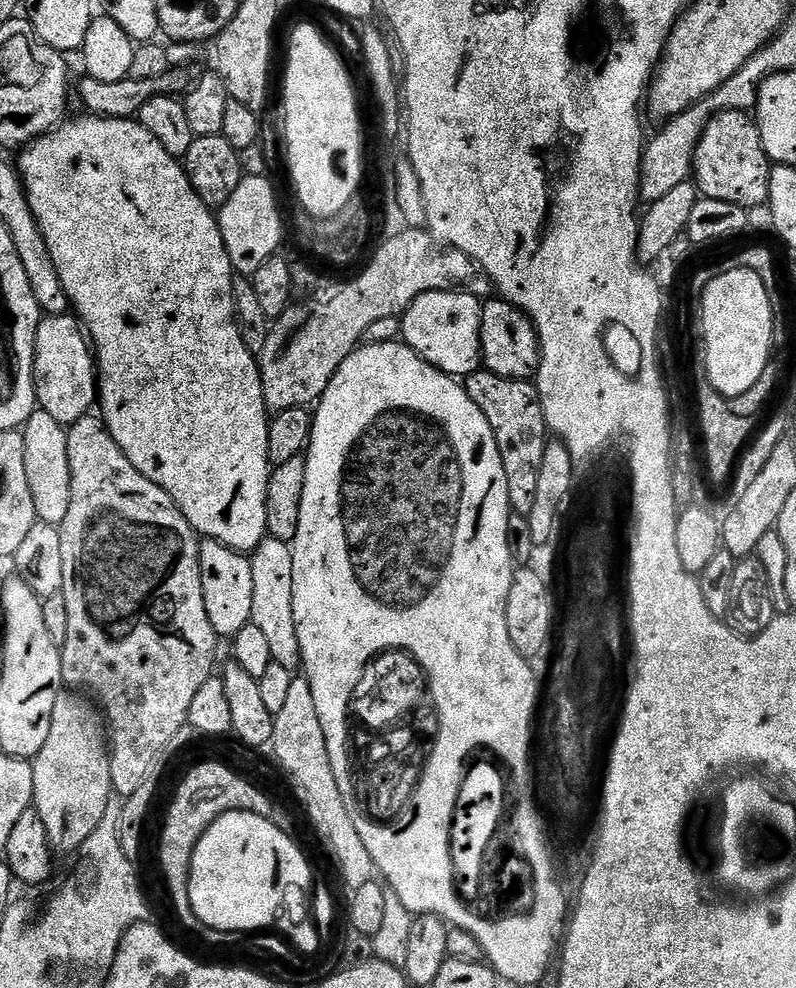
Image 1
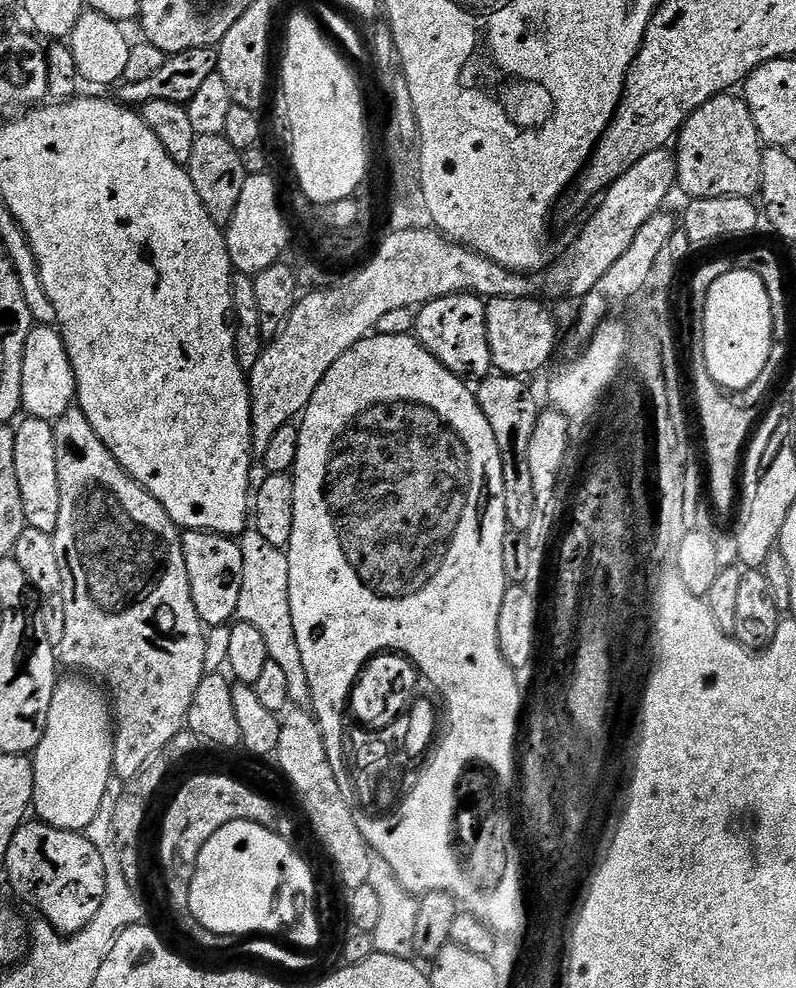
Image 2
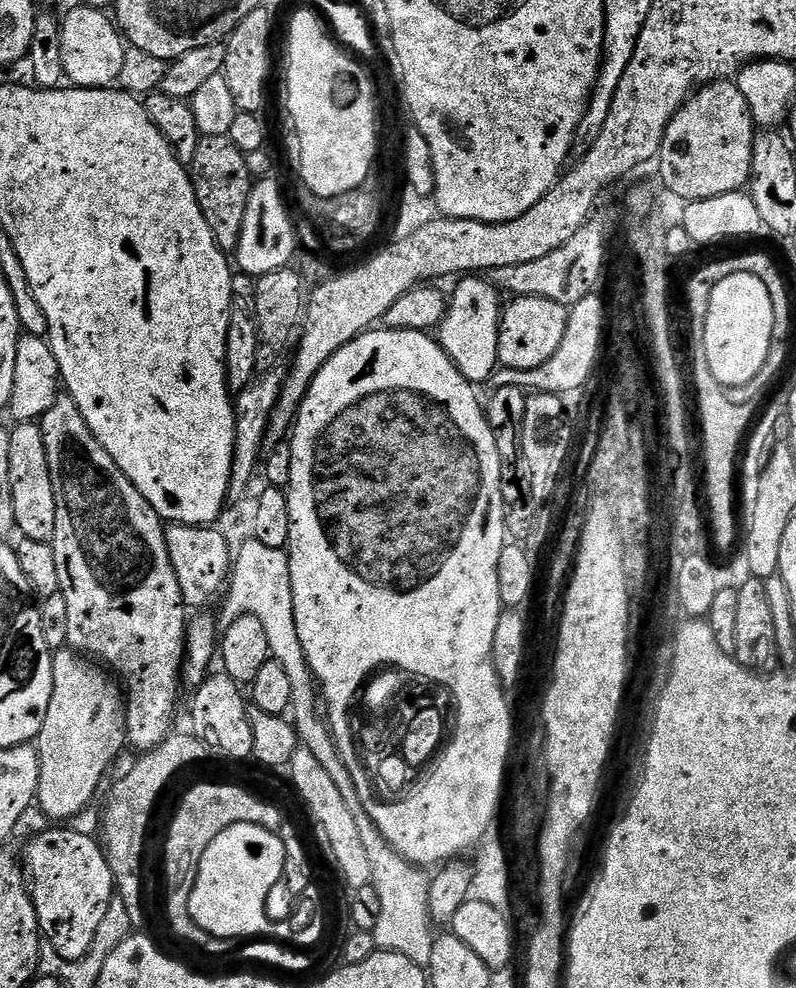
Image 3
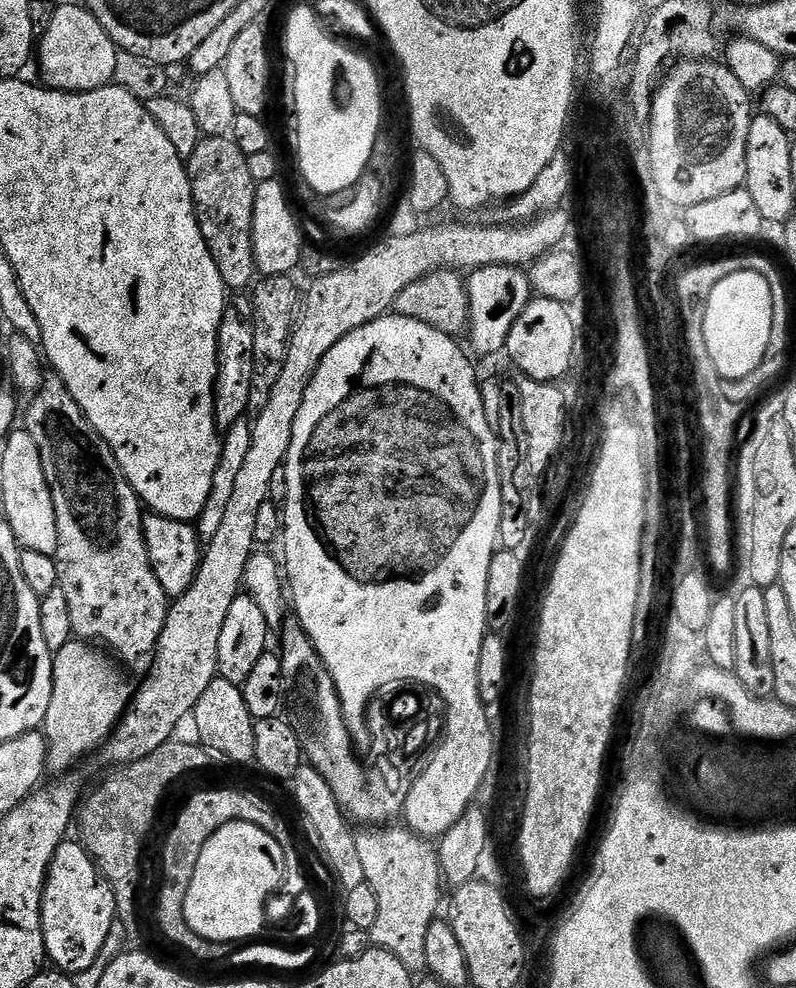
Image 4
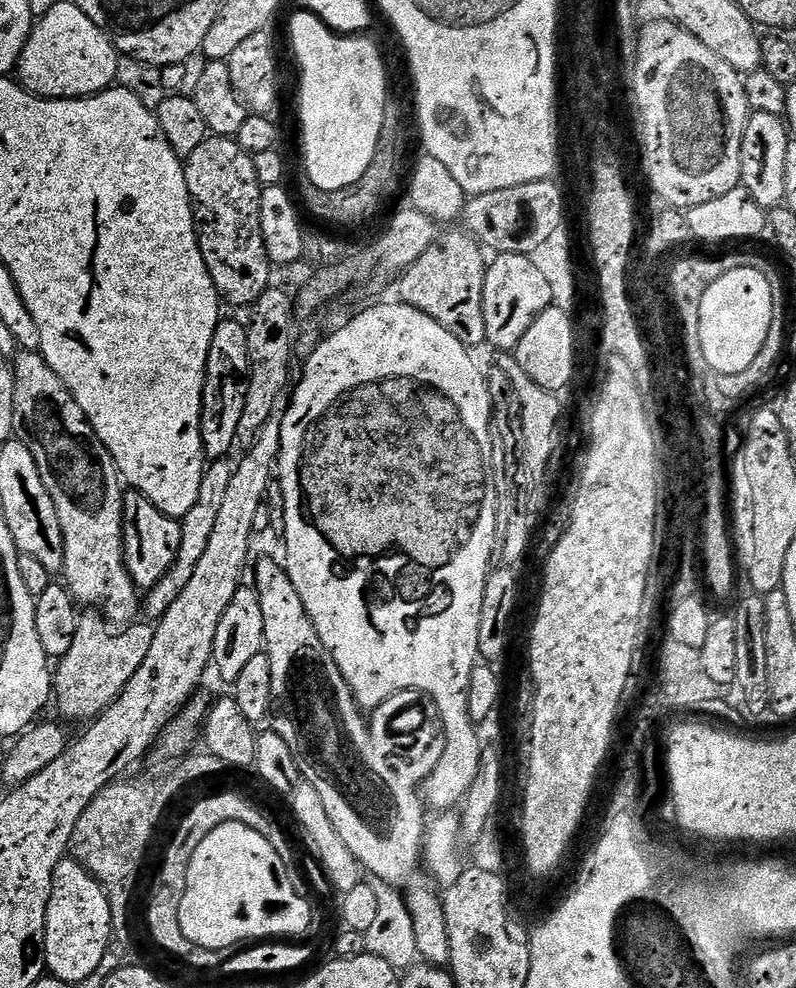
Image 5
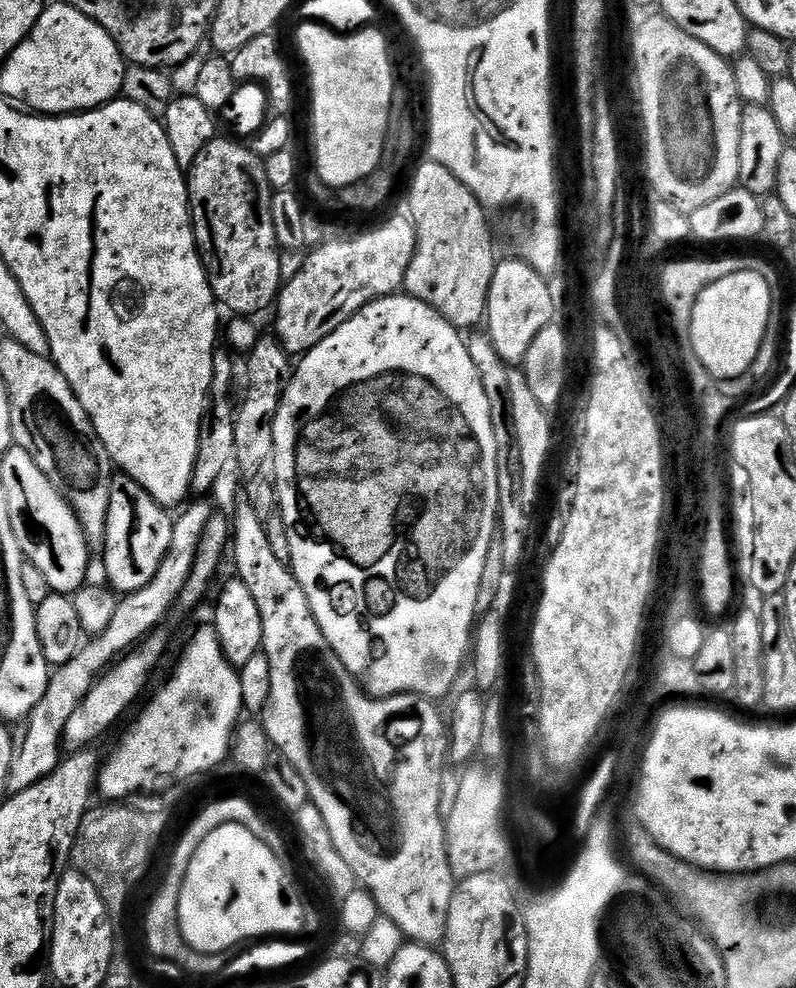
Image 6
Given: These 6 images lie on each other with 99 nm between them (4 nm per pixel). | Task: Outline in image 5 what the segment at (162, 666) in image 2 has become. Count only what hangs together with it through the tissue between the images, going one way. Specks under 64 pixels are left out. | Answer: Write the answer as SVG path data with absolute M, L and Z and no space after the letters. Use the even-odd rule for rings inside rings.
M17 351L12 370L16 375L14 436L15 439L24 443L30 450L30 454L34 454L38 474L42 478L46 490L52 495L54 510L58 510L64 538L64 571L62 576L66 581L66 587L81 605L88 604L84 606L91 606L93 609L99 610L113 625L128 626L139 617L136 615L141 615L142 596L124 561L124 497L126 488L122 483L120 469L116 467L114 458L106 450L106 446L100 441L98 434L90 426L90 422L85 420L82 406L78 406L78 402L70 394L70 390L62 382L62 378L58 378L58 374L54 374L54 370L44 361L44 357L40 355L39 351Z

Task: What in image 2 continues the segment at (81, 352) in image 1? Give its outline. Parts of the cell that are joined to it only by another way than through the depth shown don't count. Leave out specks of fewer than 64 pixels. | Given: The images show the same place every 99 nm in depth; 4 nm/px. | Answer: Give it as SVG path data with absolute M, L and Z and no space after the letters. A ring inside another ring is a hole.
M33 326L22 350L22 398L21 409L28 416L55 421L74 406L76 379L66 354L64 340L52 326Z

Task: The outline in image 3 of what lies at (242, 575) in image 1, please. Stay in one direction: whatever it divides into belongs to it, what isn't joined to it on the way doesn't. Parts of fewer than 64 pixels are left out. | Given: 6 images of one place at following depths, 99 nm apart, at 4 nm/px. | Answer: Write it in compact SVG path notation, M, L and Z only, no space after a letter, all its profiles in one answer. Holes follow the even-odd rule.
M169 523L165 527L170 562L174 566L174 574L178 574L178 586L182 590L184 603L189 609L204 610L207 609L204 608L207 604L214 603L216 599L217 603L229 583L234 552L232 548L228 549L227 538L218 529L219 527L216 526L174 523Z

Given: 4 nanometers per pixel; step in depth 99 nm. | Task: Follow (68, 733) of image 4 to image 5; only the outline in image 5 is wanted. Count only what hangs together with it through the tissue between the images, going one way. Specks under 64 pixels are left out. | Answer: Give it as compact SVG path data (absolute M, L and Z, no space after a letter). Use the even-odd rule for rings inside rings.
M88 610L81 615L74 643L64 656L59 657L57 664L60 665L54 668L54 704L60 707L62 715L91 722L119 698L126 682L134 678L154 643L155 627L148 622L140 623L113 630L99 611Z

